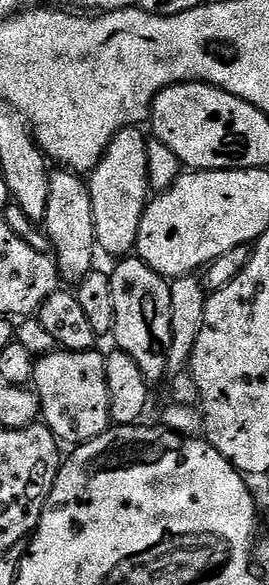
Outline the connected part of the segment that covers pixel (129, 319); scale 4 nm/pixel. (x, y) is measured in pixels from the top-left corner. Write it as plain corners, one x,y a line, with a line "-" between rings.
137,256
127,257
115,266
118,267
110,274
112,300
116,308
113,341
118,341
115,342
117,349
128,352
128,356
136,360
147,382
157,384
161,378
167,377
168,348
172,344
170,282
152,272
152,268
144,265

